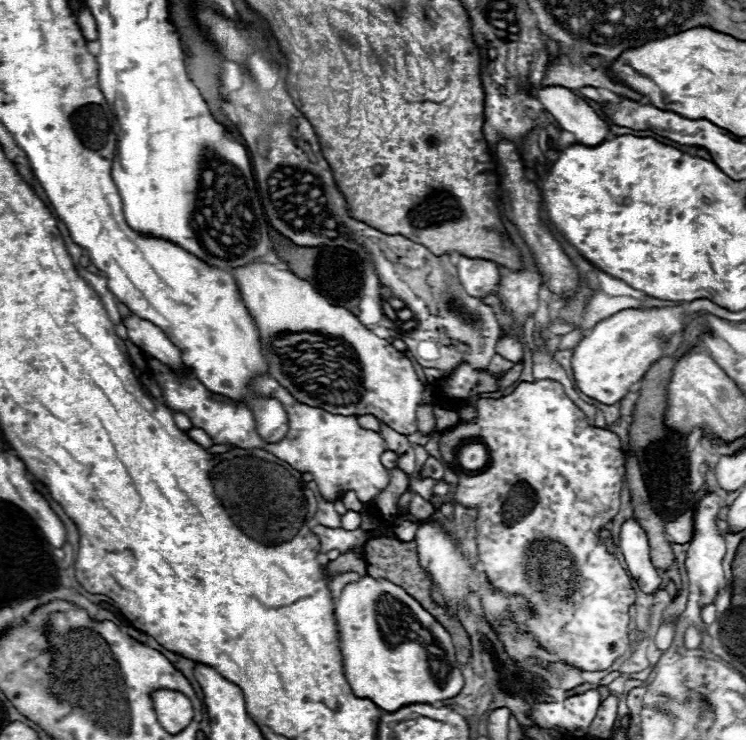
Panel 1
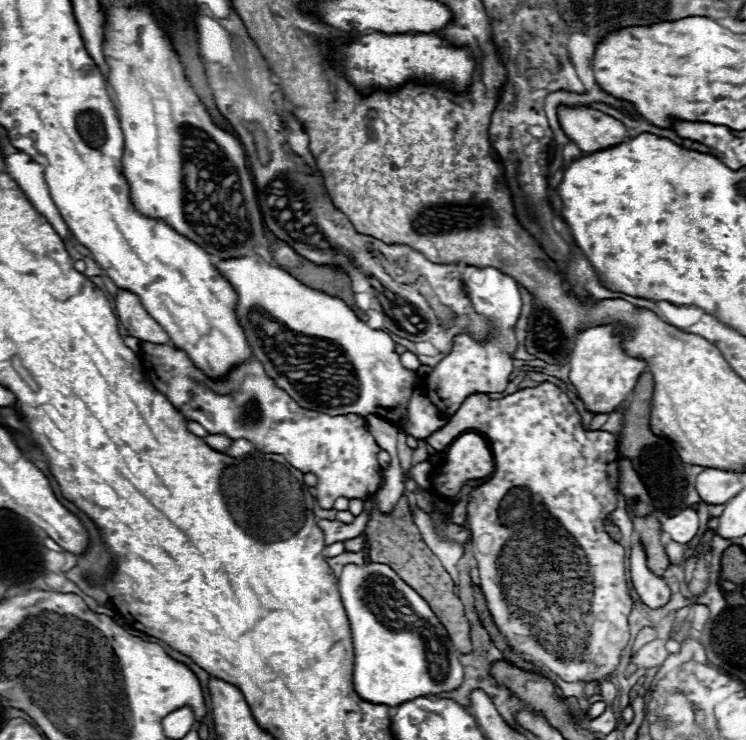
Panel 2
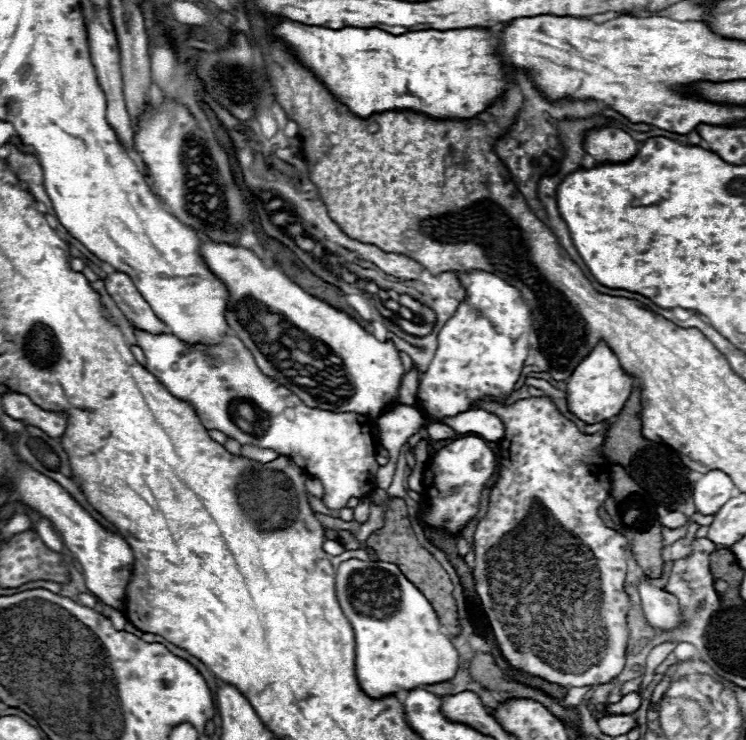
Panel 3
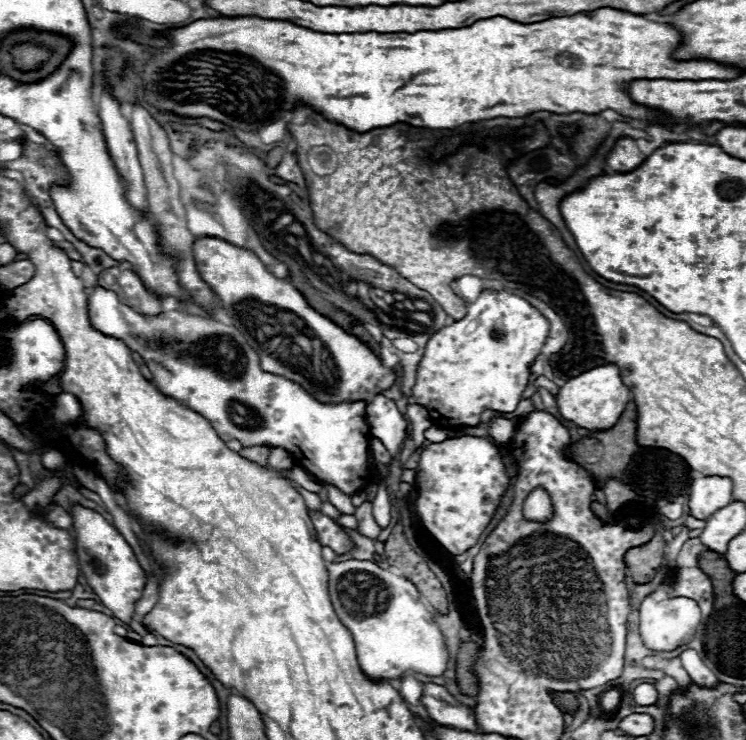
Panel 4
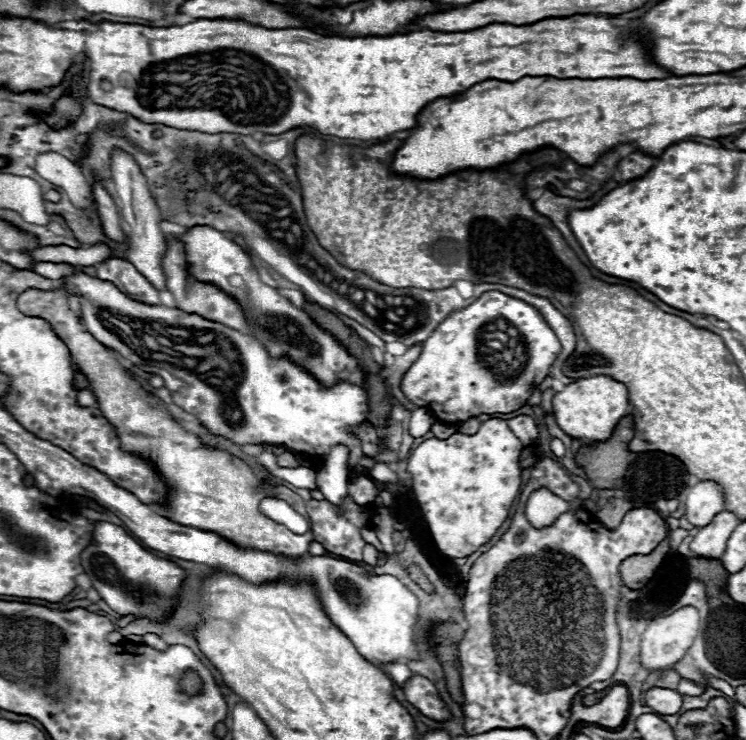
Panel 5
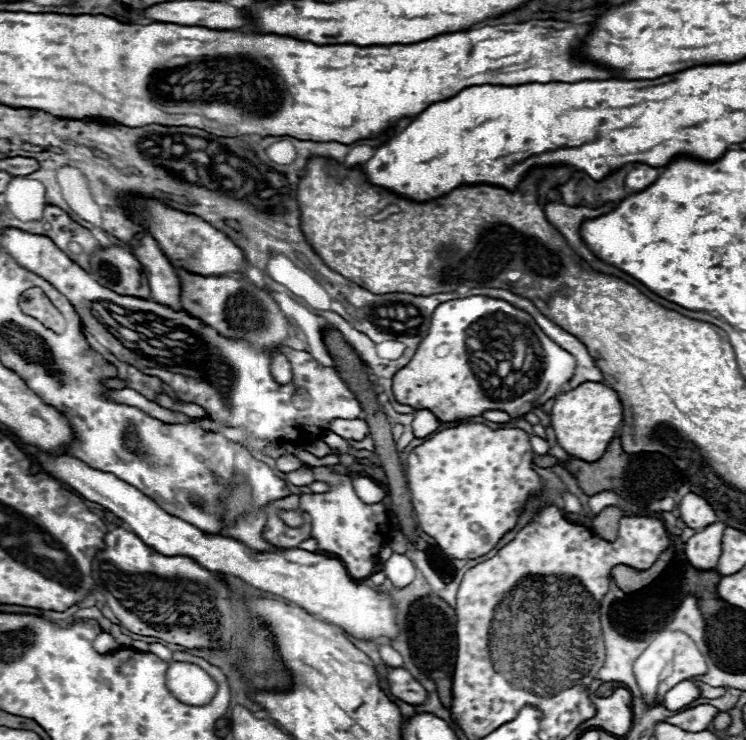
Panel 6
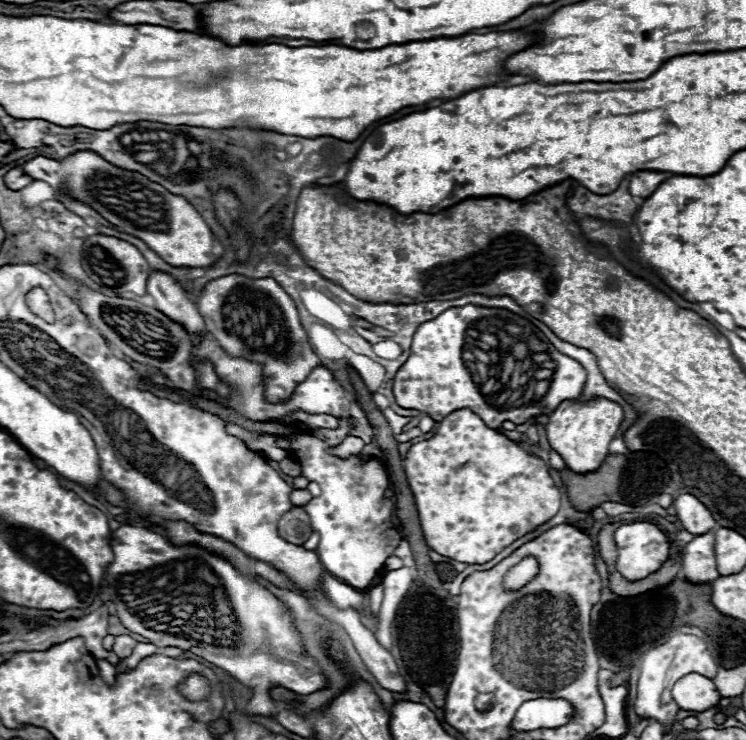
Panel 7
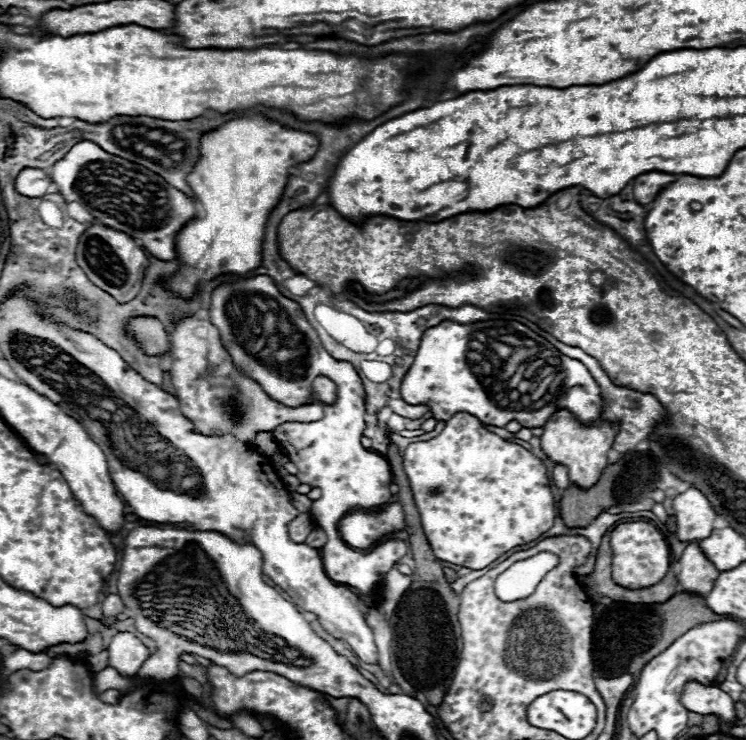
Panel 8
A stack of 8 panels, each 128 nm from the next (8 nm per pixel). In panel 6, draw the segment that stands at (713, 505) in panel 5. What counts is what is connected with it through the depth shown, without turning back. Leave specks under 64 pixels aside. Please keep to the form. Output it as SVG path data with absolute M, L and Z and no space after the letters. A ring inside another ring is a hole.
M690 492L682 498L680 518L686 522L688 528L706 528L708 524L716 522L716 514L714 514L712 506L694 492Z

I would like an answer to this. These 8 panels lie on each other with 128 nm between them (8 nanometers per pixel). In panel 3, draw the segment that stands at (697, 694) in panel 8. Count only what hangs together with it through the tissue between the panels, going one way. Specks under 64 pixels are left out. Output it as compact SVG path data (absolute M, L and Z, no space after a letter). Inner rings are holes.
M632 692L632 694L626 694L618 704L608 704L604 710L610 712L610 714L634 714L642 704L642 698Z

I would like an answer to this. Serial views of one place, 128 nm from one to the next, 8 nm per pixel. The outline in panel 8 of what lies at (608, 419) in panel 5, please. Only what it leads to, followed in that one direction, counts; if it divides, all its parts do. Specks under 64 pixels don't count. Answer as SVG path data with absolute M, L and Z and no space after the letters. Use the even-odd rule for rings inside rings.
M556 410L552 414L552 418L544 424L542 450L554 462L560 462L568 468L568 476L570 476L572 484L578 484L582 488L590 488L594 482L598 482L602 470L608 464L608 450L612 448L612 442L616 438L616 430L620 430L620 422L582 424L568 410Z

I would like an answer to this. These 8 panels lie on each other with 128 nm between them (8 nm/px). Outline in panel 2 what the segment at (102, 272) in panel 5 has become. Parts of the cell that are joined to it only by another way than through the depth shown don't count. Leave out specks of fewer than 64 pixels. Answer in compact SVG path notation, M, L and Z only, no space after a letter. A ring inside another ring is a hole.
M120 290L116 298L116 316L122 326L128 330L130 336L138 338L140 342L152 344L170 344L170 336L164 328L144 310L138 296L126 290Z

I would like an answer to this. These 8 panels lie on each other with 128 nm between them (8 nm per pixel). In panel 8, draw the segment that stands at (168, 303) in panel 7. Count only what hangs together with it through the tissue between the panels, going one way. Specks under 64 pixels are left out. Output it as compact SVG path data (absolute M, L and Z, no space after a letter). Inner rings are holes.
M196 314L184 316L172 330L172 384L182 414L194 422L200 432L230 432L238 440L248 442L256 432L272 432L284 422L316 422L324 416L320 404L288 408L272 400L260 384L244 376L232 362L220 342L218 330Z

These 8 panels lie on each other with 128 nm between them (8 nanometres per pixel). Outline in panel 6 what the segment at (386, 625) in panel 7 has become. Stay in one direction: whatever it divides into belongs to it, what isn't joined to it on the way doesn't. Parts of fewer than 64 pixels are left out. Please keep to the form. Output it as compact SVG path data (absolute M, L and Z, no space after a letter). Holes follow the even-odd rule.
M392 552L392 556L384 564L384 572L392 580L394 586L402 588L402 586L406 586L406 584L410 584L414 580L416 566L412 564L412 560L408 556ZM380 644L378 650L380 650L382 660L384 660L388 666L396 666L396 668L402 668L402 666L404 666L402 656L400 656L400 654L390 646L390 644Z

